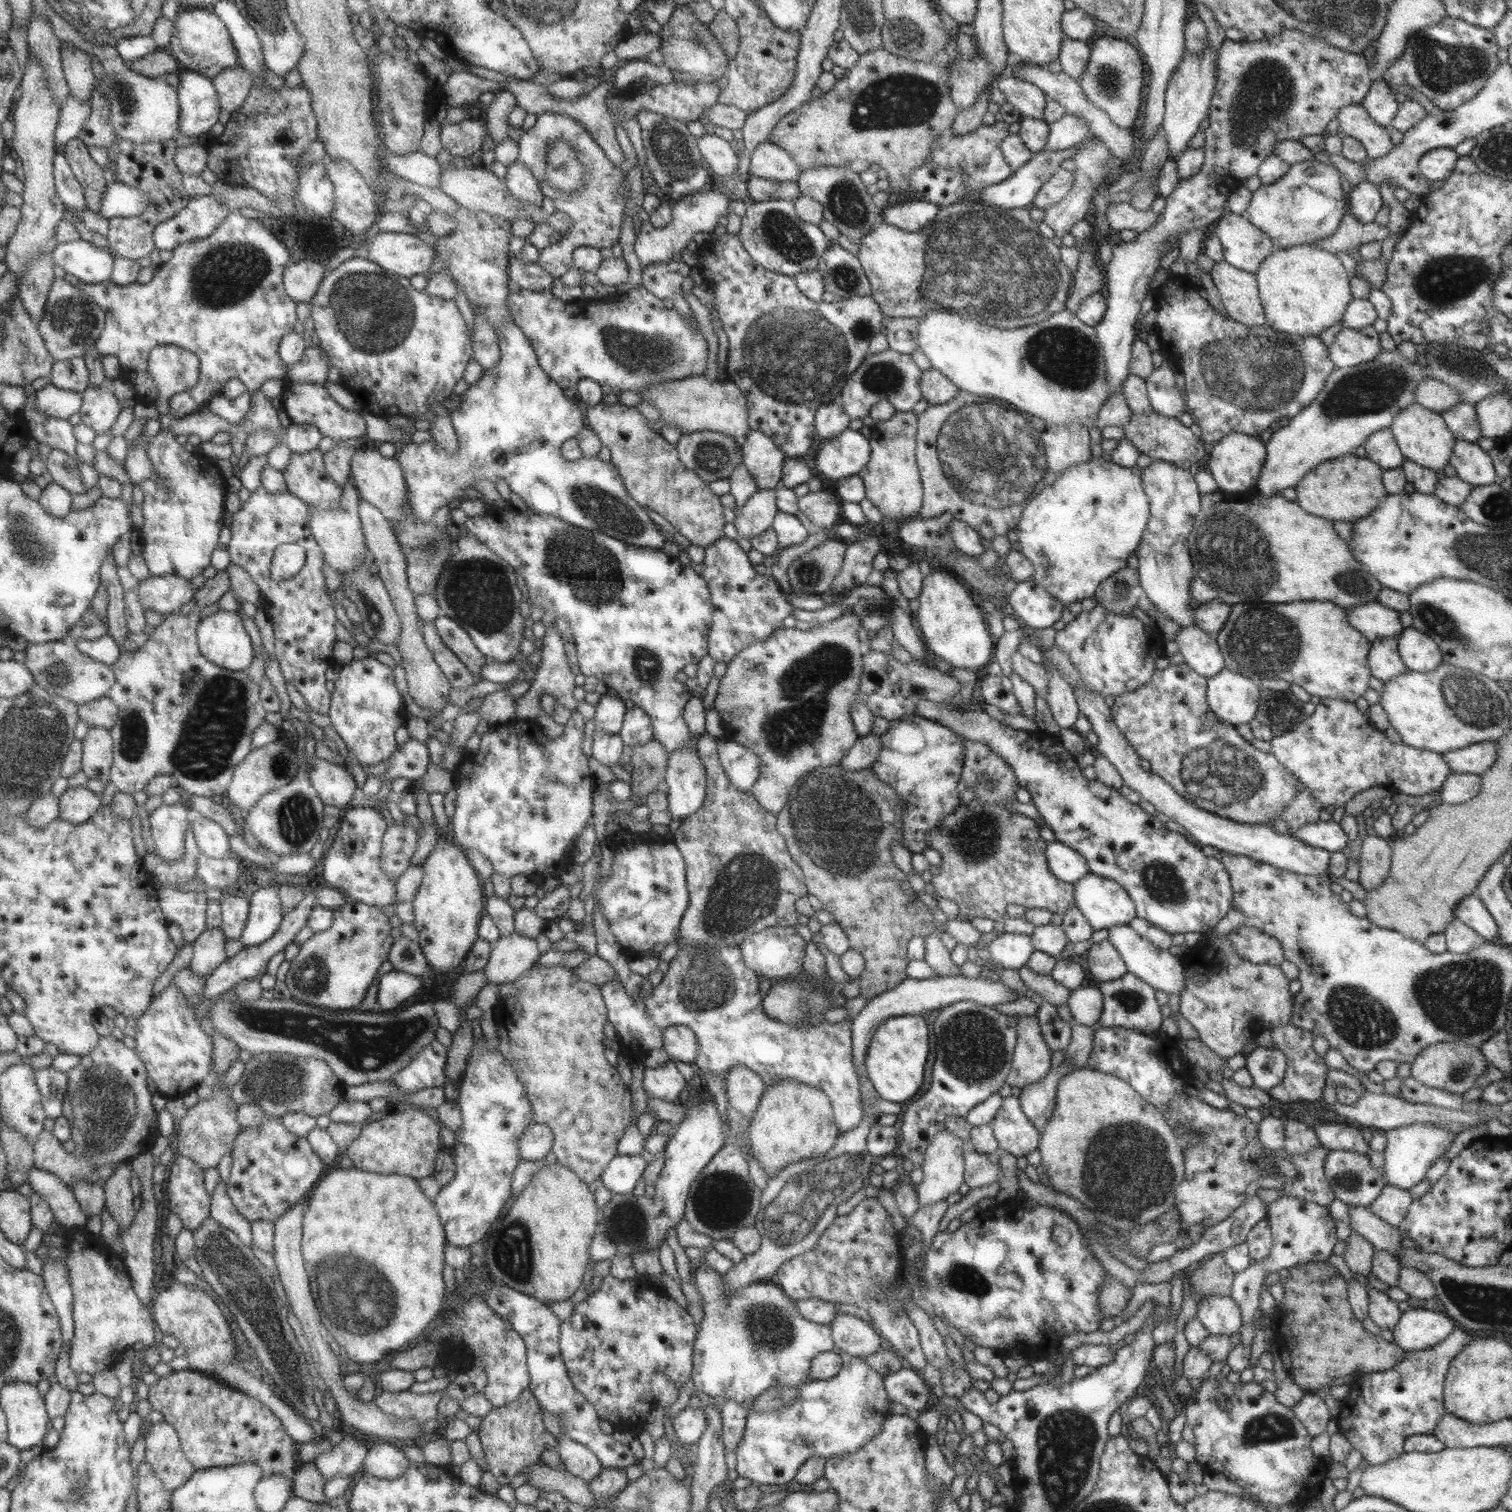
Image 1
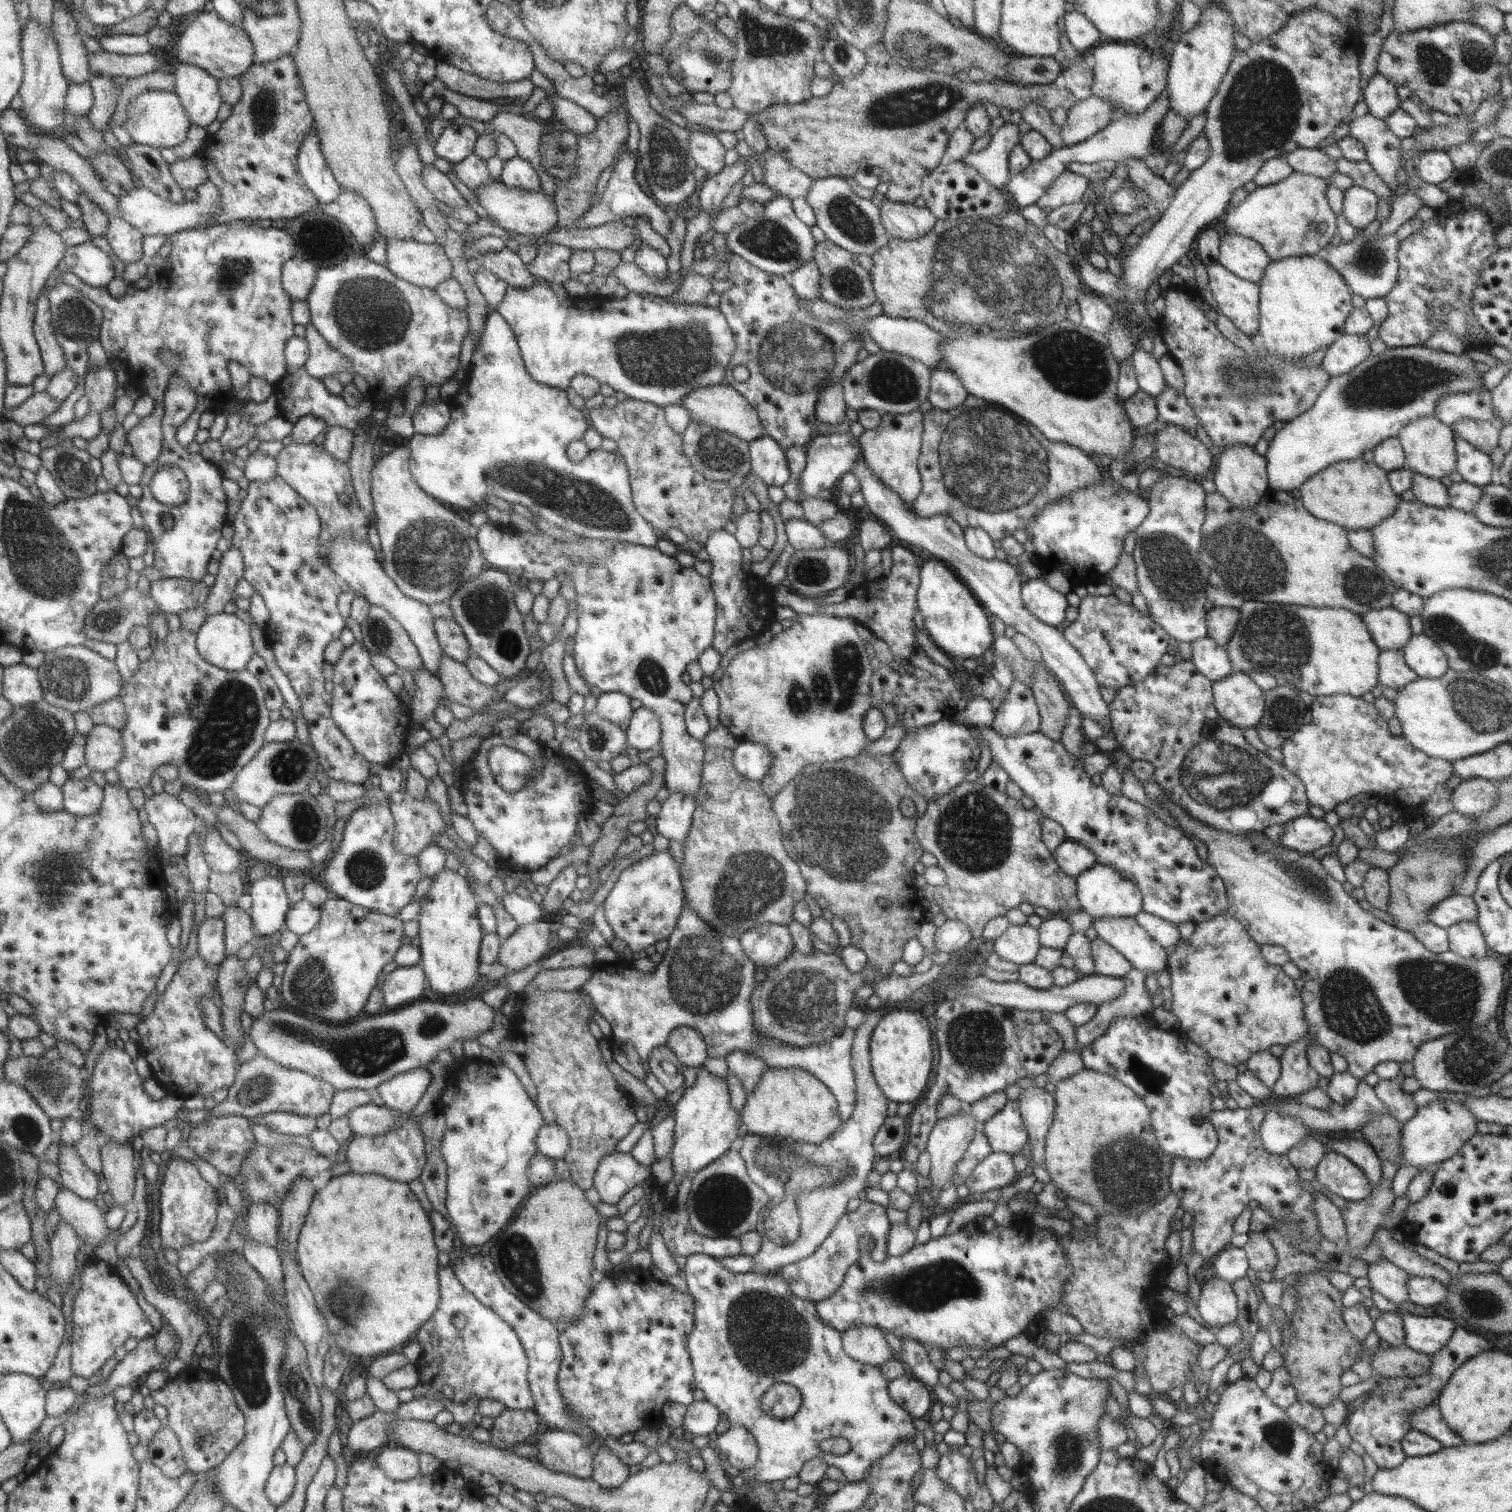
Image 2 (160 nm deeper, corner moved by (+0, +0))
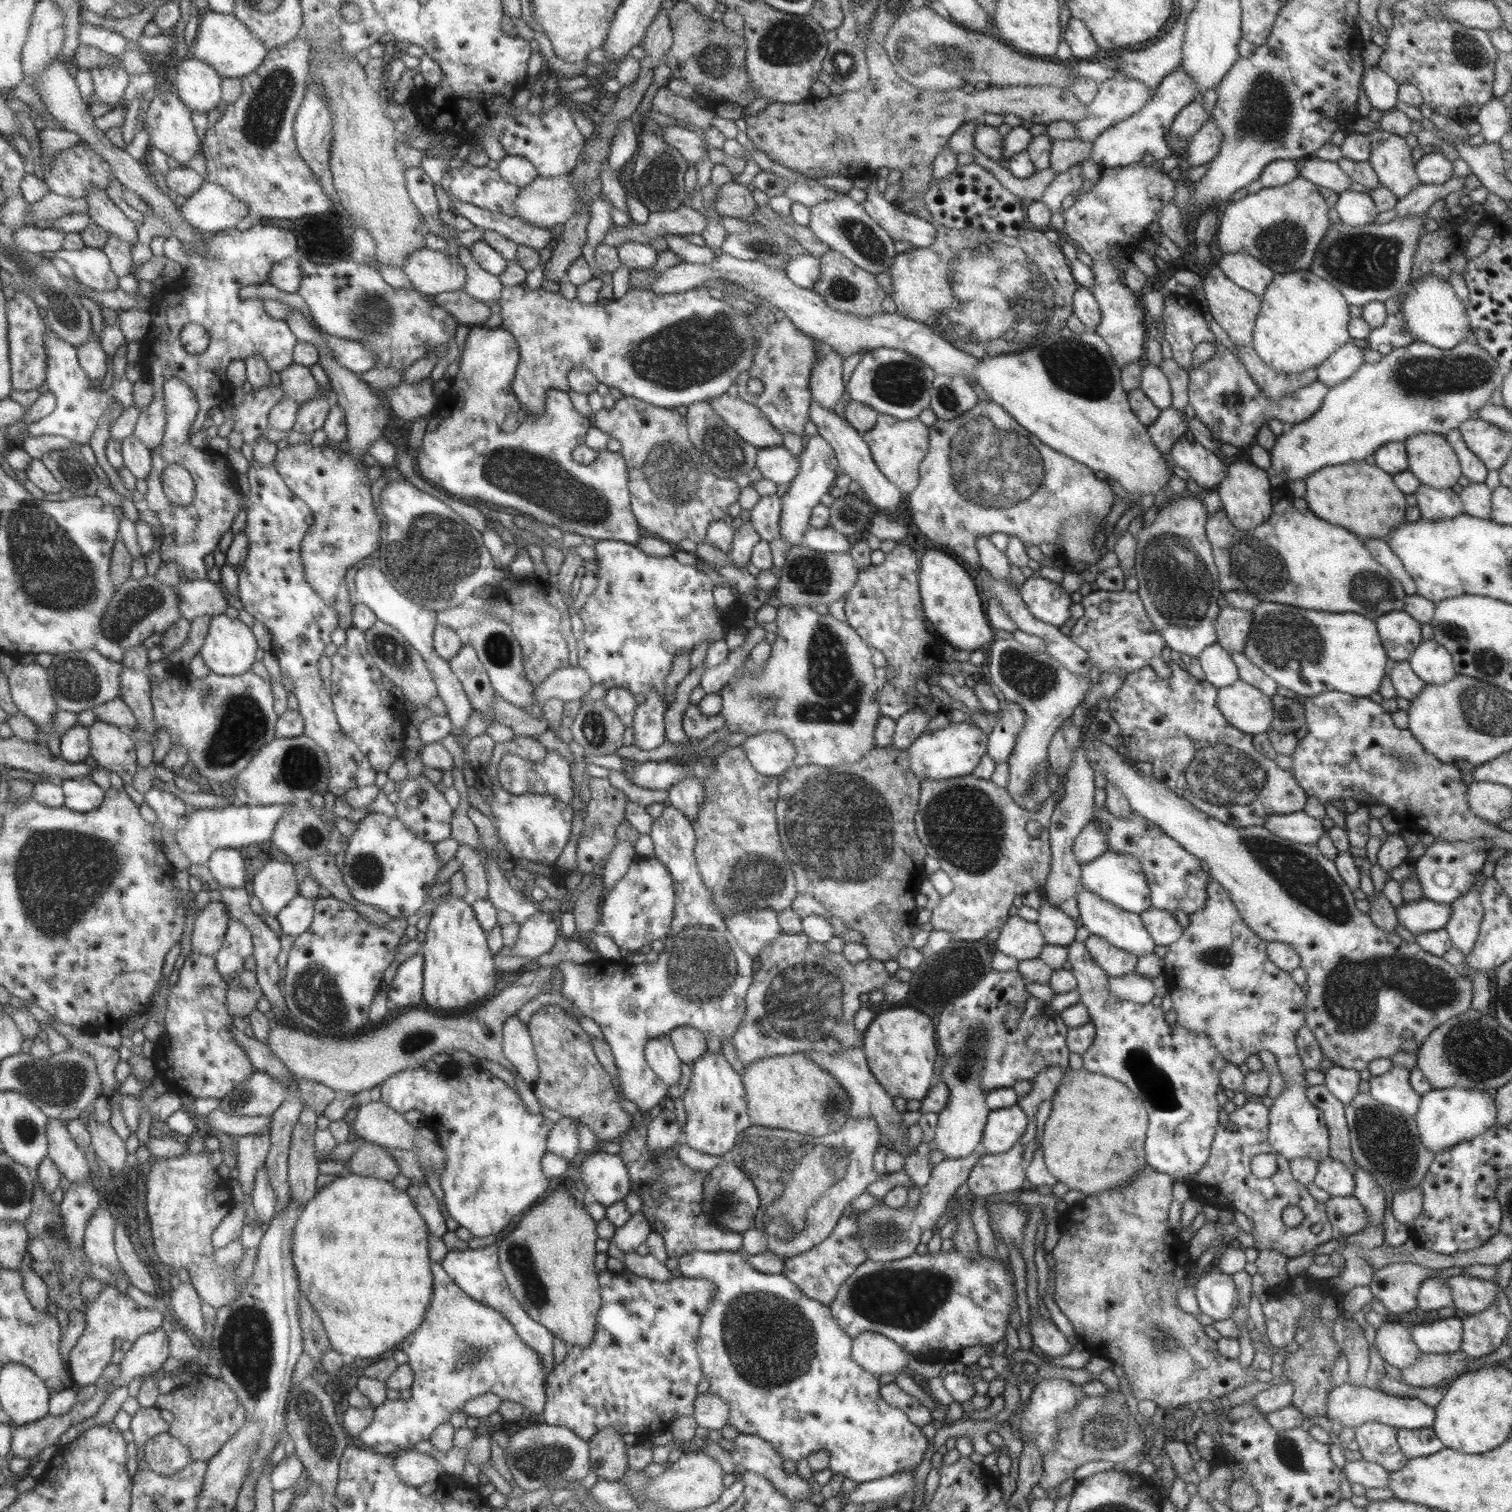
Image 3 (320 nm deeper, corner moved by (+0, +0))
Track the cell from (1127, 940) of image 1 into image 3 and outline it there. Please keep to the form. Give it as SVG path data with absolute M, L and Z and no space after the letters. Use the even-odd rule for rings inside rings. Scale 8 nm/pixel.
M1079 889L1076 892L1078 918L1081 920L1082 926L1091 935L1105 939L1109 945L1119 948L1121 951L1129 952L1131 956L1139 957L1145 956L1145 954L1153 954L1153 949L1156 946L1155 942L1144 929L1139 915L1127 912L1114 904L1109 904L1106 900L1085 889Z

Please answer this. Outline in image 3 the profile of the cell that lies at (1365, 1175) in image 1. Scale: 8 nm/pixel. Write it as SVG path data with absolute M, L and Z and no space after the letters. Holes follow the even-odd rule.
M1327 1156L1318 1162L1313 1184L1330 1196L1352 1196L1355 1188L1354 1175L1339 1161Z

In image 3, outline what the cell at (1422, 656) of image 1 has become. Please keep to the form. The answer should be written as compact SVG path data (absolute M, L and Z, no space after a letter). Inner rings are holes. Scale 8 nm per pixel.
M1423 639L1407 661L1412 672L1426 684L1443 685L1458 675L1453 657L1435 639Z

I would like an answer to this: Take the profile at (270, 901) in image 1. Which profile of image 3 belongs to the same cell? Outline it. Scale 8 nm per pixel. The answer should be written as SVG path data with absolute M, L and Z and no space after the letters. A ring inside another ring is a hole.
M283 856L272 858L255 872L250 888L267 915L275 917L281 908L298 895L293 862Z

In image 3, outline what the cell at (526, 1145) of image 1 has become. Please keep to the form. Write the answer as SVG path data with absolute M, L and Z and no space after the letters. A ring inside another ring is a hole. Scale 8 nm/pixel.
M560 1115L548 1132L545 1150L565 1158L568 1162L579 1152L577 1142L577 1120Z

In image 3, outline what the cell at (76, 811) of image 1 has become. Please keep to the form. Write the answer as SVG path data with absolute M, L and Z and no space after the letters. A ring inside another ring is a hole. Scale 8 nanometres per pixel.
M90 776L66 780L62 787L66 794L66 808L74 812L97 811L104 804L106 792Z

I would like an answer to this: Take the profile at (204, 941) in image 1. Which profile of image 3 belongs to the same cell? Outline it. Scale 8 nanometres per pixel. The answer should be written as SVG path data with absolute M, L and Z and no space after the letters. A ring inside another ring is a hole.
M209 901L203 909L196 911L190 935L191 952L215 956L224 942L230 919L221 901Z

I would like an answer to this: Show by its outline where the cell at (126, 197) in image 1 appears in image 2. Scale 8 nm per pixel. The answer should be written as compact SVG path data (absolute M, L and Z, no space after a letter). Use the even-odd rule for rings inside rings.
M207 180L205 183L199 184L194 188L195 198L193 200L185 200L185 202L172 202L171 200L162 198L149 188L139 186L131 193L125 193L123 197L119 197L119 206L121 206L121 219L130 223L135 229L138 229L145 236L157 235L170 237L176 233L192 230L207 221L211 221L219 209L218 189Z

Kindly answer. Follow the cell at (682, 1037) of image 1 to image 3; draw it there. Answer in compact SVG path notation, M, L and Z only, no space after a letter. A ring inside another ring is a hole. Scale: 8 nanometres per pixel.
M679 1025L674 1027L667 1035L682 1063L692 1063L707 1050L704 1034L696 1028Z

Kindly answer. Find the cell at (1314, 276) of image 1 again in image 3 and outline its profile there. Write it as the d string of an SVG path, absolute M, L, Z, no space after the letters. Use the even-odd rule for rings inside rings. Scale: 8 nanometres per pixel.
M1309 270L1273 275L1260 296L1251 345L1262 363L1275 372L1303 372L1319 366L1349 340L1349 312L1341 293Z

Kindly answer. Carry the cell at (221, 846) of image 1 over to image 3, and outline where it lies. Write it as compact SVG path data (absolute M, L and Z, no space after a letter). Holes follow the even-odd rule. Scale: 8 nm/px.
M218 848L210 854L207 865L219 887L243 888L245 864L239 849Z

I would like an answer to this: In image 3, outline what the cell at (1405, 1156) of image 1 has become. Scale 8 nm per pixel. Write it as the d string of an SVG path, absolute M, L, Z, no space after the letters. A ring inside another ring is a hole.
M1452 1086L1442 1089L1432 1088L1429 1092L1420 1095L1419 1108L1414 1117L1418 1136L1425 1149L1429 1149L1433 1154L1441 1153L1443 1149L1471 1140L1493 1126L1496 1123L1497 1107L1491 1092L1493 1091Z

